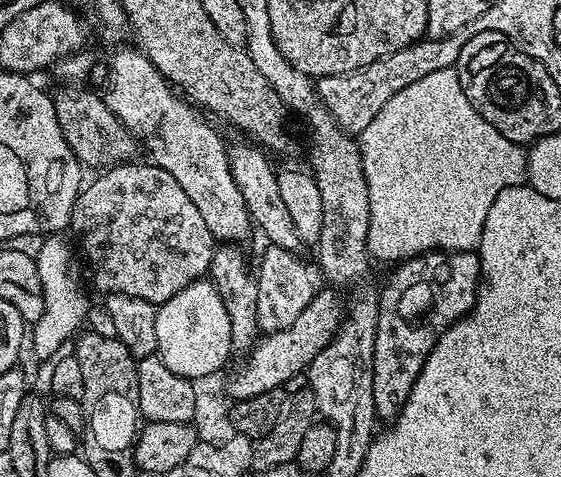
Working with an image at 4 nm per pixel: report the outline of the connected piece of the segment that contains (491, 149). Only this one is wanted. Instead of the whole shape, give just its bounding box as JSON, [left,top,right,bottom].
[360,67,527,261]

